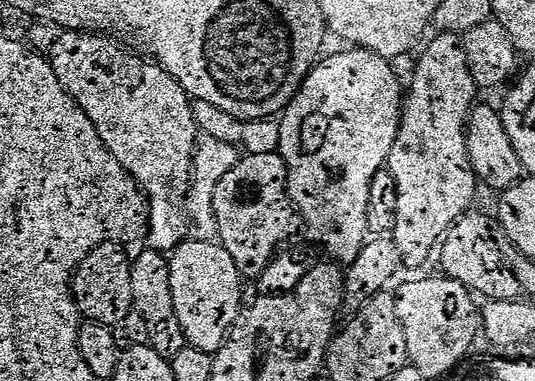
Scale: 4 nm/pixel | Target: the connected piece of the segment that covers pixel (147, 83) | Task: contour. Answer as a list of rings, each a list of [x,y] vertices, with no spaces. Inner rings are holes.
[[[83,31],[61,32],[50,49],[52,69],[80,106],[80,110],[90,119],[90,123],[94,123],[102,143],[111,151],[114,159],[122,163],[125,171],[141,187],[168,185],[187,173],[189,176],[193,168],[198,152],[196,113],[192,110],[193,102],[189,94],[161,65],[143,65],[139,59],[135,52],[121,47],[115,40]]]

